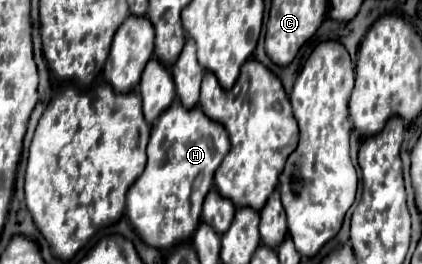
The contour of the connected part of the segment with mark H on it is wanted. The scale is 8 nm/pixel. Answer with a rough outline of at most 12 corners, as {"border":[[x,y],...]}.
{"border":[[179,100],[151,126],[127,192],[143,242],[193,238],[229,150],[223,124]]}

